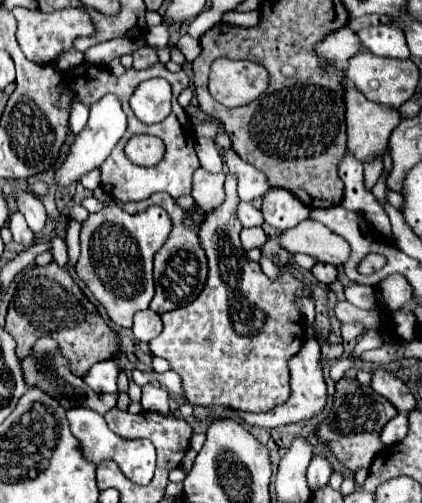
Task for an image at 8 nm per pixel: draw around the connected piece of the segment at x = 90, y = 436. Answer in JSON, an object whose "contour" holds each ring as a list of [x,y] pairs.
{"contour":[[[73,407],[67,411],[67,419],[71,423],[71,433],[81,441],[85,457],[91,459],[93,463],[101,463],[103,459],[113,459],[121,471],[125,473],[127,479],[131,479],[133,483],[139,485],[147,485],[153,479],[153,471],[155,471],[155,447],[151,441],[147,439],[135,439],[135,441],[127,441],[117,437],[105,423],[103,415],[85,409],[85,407]]]}

